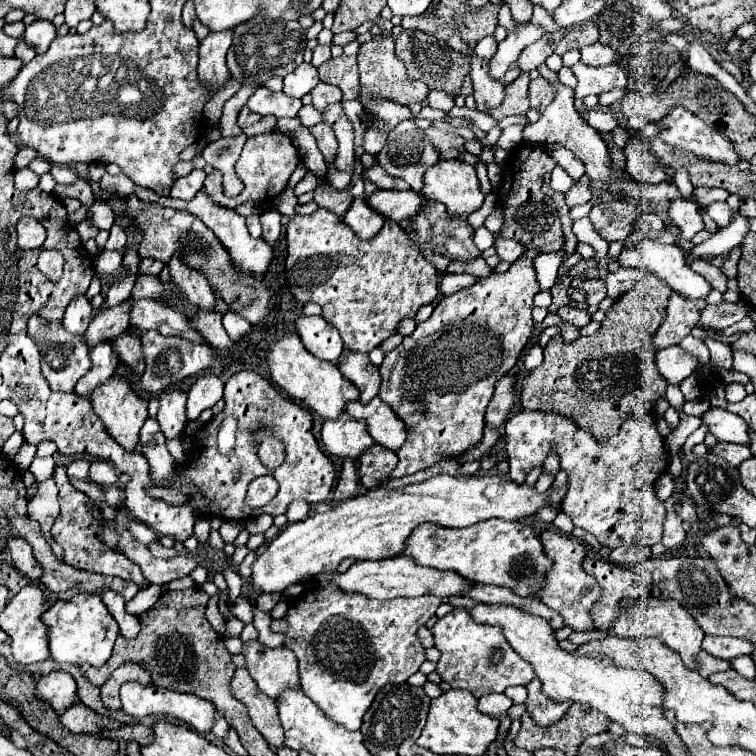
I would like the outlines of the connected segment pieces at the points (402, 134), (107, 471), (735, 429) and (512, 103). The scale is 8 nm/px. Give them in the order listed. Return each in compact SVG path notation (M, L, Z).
M412 119L400 121L388 135L384 149L378 153L378 163L390 175L404 179L410 187L420 193L424 183L424 171L438 163L438 151L418 129Z
M98 459L98 461L92 461L90 479L96 481L96 483L116 483L118 481L118 475L116 475L114 467L108 461Z
M708 409L704 413L704 421L710 429L710 433L718 441L726 443L740 443L740 445L750 445L750 433L748 433L748 423L730 411L724 409Z
M522 71L514 83L506 85L506 97L504 97L502 105L498 105L488 115L494 117L496 121L500 121L508 115L526 115L526 111L530 109L530 105L528 105L528 83L530 83L530 77L528 77L528 73Z

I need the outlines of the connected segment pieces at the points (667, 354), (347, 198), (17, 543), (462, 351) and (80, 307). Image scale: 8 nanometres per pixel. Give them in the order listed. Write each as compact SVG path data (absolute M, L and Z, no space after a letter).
M678 345L656 351L656 369L668 381L668 385L678 385L682 379L692 375L696 363L698 361Z
M324 183L324 187L318 187L318 189L314 191L314 201L316 201L320 207L324 207L324 209L328 209L328 211L340 215L340 217L344 217L346 211L350 209L352 195L350 195L348 191L336 191L336 189L332 189L330 185Z
M16 537L16 539L10 539L8 541L8 549L10 549L10 555L12 555L12 561L14 561L14 567L24 573L28 579L32 581L38 581L42 577L42 567L38 565L38 561L34 559L32 555L32 547Z
M518 259L506 273L492 271L488 277L476 279L474 285L442 297L434 307L432 315L416 327L416 331L390 353L386 353L380 375L380 399L406 423L408 439L398 449L400 463L394 469L394 477L414 475L416 471L428 469L442 459L458 459L470 447L480 443L484 429L484 411L492 399L494 385L500 377L520 359L524 347L532 337L532 297L540 291L532 259Z
M78 295L66 309L62 327L66 327L66 331L70 331L72 335L84 335L84 331L88 329L92 319L92 307L90 301L84 295Z

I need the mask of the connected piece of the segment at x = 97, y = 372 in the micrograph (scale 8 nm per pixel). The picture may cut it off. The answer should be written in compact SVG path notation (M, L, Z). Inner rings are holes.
M100 343L98 347L94 347L90 351L90 359L92 359L90 371L76 383L76 389L74 389L82 397L90 397L90 393L96 387L100 387L106 379L110 379L114 369L118 367L118 357L112 353L110 343Z

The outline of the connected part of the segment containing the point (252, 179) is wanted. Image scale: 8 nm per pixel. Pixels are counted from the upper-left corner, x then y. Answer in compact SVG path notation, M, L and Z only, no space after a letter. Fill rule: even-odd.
M270 131L270 133L262 133L262 135L254 135L254 137L248 137L244 149L242 149L242 155L236 163L236 175L238 179L244 183L244 189L240 195L236 197L228 197L224 195L224 187L222 187L222 173L220 171L212 171L206 181L204 181L204 189L210 193L210 197L222 205L222 207L238 207L246 201L256 201L256 203L264 203L264 201L272 201L274 197L278 197L284 189L286 189L286 183L290 179L290 175L296 171L298 163L300 163L300 155L292 143L292 137L290 135L284 135L280 131Z

